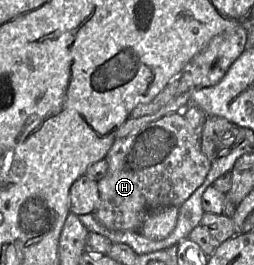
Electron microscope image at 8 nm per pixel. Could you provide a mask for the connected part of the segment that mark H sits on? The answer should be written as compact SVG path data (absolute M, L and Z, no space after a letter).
M182 112L165 115L127 137L116 138L105 160L108 168L103 178L97 181L99 202L94 214L100 224L113 231L139 231L150 211L171 206L179 208L203 183L211 168L211 161L202 152L201 141Z

